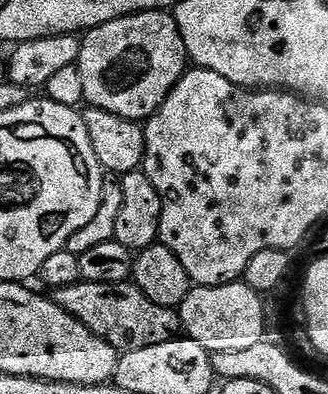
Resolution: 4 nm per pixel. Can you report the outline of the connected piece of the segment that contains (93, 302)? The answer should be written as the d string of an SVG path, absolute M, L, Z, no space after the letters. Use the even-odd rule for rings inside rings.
M79 279L75 285L65 285L53 294L52 300L68 315L72 315L90 333L108 343L119 354L140 351L144 347L156 347L156 343L168 343L180 333L180 317L174 309L152 303L130 281L120 283L92 283Z

